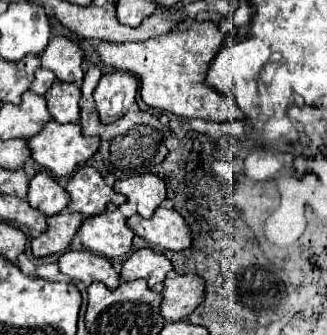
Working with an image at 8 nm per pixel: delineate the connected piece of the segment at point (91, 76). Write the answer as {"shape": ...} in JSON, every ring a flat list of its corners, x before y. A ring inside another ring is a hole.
{"shape":[[88,64,88,70,86,70,84,82,82,82,82,96,84,96,84,98,92,96,94,88,96,88,96,84,98,84,98,80,100,80,100,76,102,76,100,68,94,66,94,64]]}

